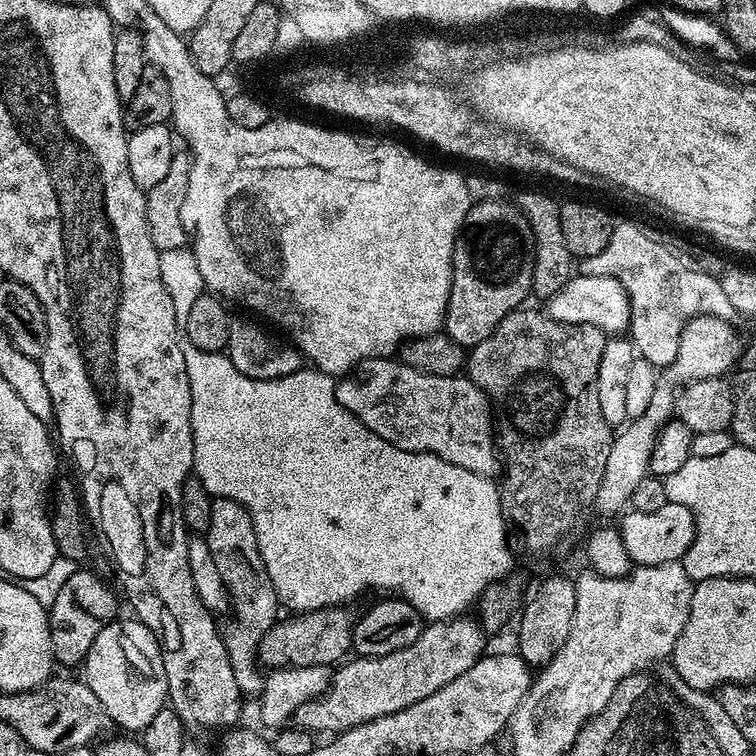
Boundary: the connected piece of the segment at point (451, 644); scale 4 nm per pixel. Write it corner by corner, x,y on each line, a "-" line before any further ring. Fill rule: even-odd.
462,615
451,620
437,620
425,626
410,646
402,646
402,650
394,650
394,654
356,656
341,663
321,696
295,705
295,727
313,734
339,734
374,718
406,710
414,706
414,702
422,702
422,698
430,698
434,690
442,690
446,682
454,682
458,674
466,674
466,670
485,655
480,628
468,619
467,615

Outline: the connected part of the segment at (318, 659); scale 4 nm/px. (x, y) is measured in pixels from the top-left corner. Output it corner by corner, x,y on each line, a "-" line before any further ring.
348,606
319,608
313,612
289,615
287,617
289,620
277,619
272,629
260,640
259,663
268,670
278,668
299,670
299,668
320,668
323,664
339,665
352,652
352,628
358,616
350,609

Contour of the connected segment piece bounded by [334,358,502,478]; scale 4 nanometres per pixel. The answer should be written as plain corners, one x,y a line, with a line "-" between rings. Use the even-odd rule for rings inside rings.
377,358
369,360
363,365
362,372
365,372
365,376
361,380
352,380
353,378
341,379
336,385
334,395
338,398
341,409
354,414
357,420
361,420
365,428
374,430
374,434
386,438
386,442
390,442
402,450
429,452
446,462
450,462
454,466
462,466
462,470
474,470
474,474
482,474
483,476
492,478
501,471
502,457
498,451
498,441
494,435
494,409
487,394
473,380
469,380
467,375
457,374
450,377
435,377
434,374
426,374
421,372
421,370
412,369
411,366
404,364
399,358

